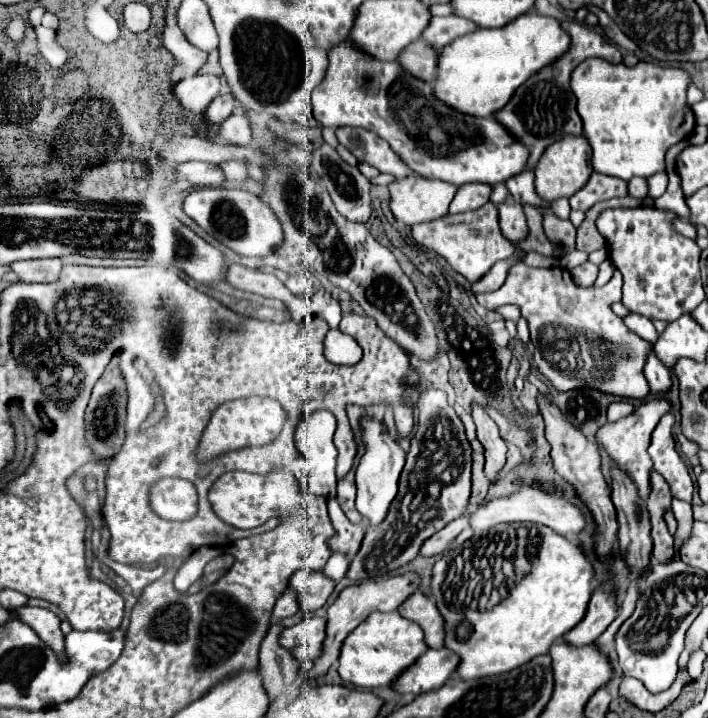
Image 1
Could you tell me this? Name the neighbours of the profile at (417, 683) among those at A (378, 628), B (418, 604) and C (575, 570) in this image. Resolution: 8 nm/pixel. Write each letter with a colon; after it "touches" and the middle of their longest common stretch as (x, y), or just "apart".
A: touches (409, 666)
B: touches (436, 648)
C: touches (456, 654)

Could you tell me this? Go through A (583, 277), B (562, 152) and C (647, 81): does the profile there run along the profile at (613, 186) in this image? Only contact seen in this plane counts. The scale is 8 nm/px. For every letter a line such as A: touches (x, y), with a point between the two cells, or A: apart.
A: apart
B: touches (583, 186)
C: touches (610, 175)

